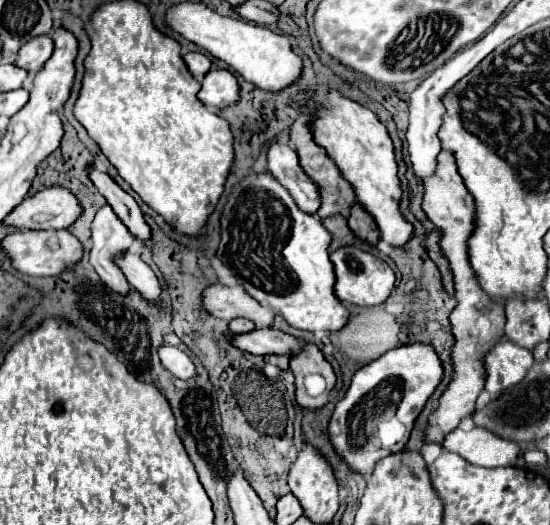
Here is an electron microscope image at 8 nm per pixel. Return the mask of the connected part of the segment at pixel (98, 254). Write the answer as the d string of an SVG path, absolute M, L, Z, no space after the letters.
M103 205L97 211L91 239L93 249L89 253L89 261L93 261L93 267L97 269L101 281L105 281L105 285L109 285L113 293L125 293L125 289L131 289L125 275L113 263L113 257L131 247L133 235L129 233L129 229L125 229L125 225L121 225L121 219L113 213L109 205Z

